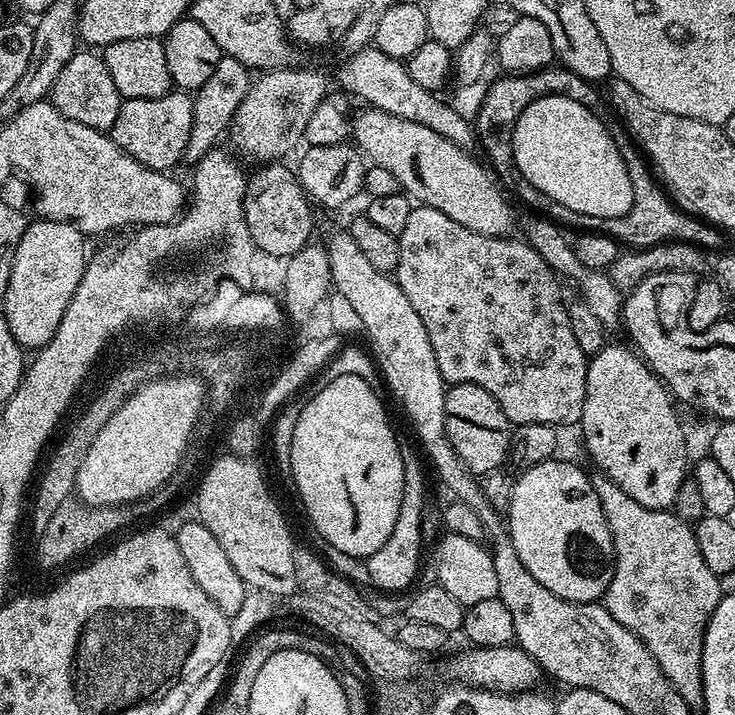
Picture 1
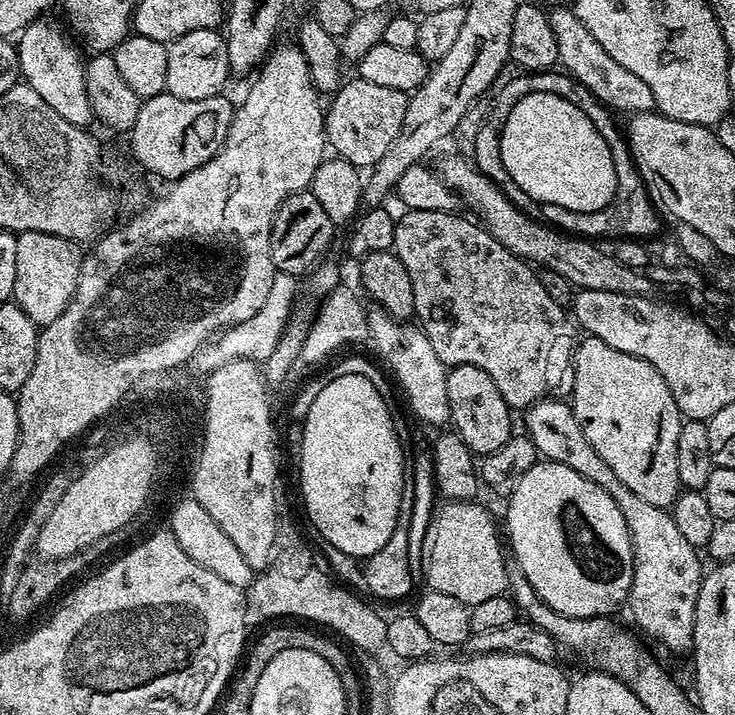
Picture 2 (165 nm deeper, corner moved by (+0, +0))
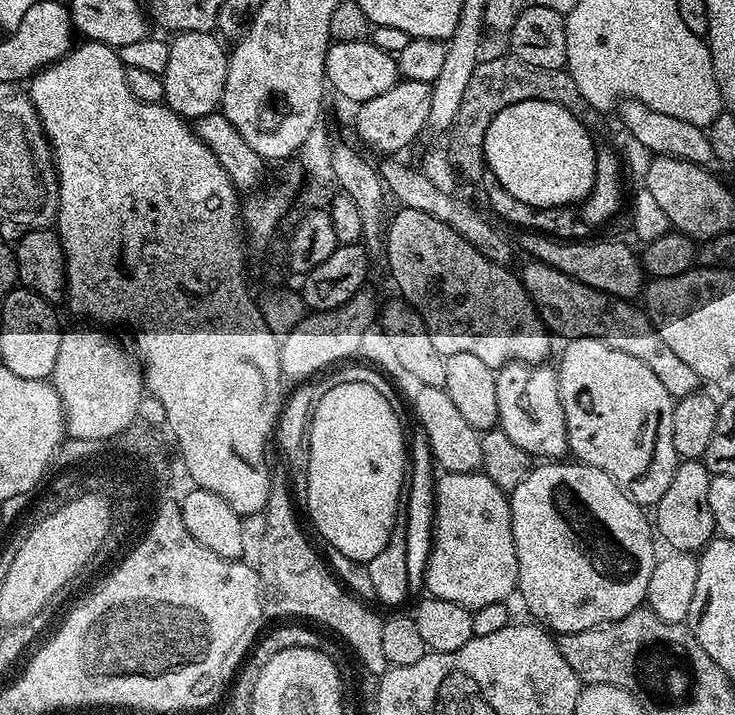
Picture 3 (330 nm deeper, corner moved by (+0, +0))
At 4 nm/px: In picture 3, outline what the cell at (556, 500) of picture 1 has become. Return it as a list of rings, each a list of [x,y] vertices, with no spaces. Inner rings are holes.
[[[540,462],[533,467],[528,476],[518,487],[510,493],[512,502],[512,529],[514,530],[514,546],[518,554],[518,596],[524,599],[524,604],[528,607],[528,612],[533,621],[539,622],[545,629],[556,634],[565,632],[577,632],[586,630],[590,626],[605,624],[611,620],[621,620],[626,618],[635,608],[641,607],[645,603],[648,587],[650,586],[650,574],[654,570],[658,559],[656,552],[657,541],[654,539],[654,528],[641,505],[634,503],[626,493],[616,485],[614,478],[602,470],[598,470],[589,464],[571,462]]]

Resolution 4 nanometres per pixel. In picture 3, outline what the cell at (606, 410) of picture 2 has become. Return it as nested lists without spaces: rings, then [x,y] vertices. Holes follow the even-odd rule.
[[[577,336],[565,344],[556,377],[566,414],[569,453],[579,463],[610,474],[634,503],[655,506],[670,487],[678,463],[672,433],[674,397],[646,362],[622,354],[605,340]]]

